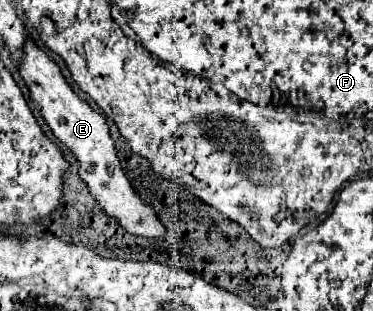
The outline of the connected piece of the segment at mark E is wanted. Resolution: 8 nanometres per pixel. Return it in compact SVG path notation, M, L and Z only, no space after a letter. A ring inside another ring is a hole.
M28 39L28 43L24 47L26 49L24 49L22 63L18 63L20 75L26 81L32 99L40 105L42 117L46 119L52 133L80 161L78 175L88 185L88 191L92 193L96 203L102 207L102 211L106 215L116 219L116 223L124 231L128 231L132 235L138 235L138 237L148 237L148 239L160 239L162 241L166 237L166 229L160 223L160 219L156 217L156 211L140 199L140 195L132 189L128 177L124 175L104 117L98 111L94 111L88 103L84 103L70 89L64 75L60 73L60 67L42 49L38 49L32 39Z

